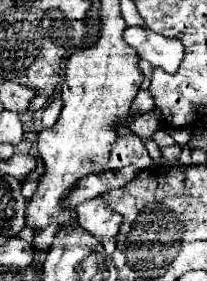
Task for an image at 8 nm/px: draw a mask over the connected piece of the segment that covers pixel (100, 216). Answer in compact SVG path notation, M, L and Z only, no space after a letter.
M102 196L82 202L82 204L76 208L76 214L78 214L80 226L82 226L86 232L90 232L94 238L98 238L98 240L114 238L114 236L118 234L120 222L122 222L122 216L116 214L116 212L104 202Z

